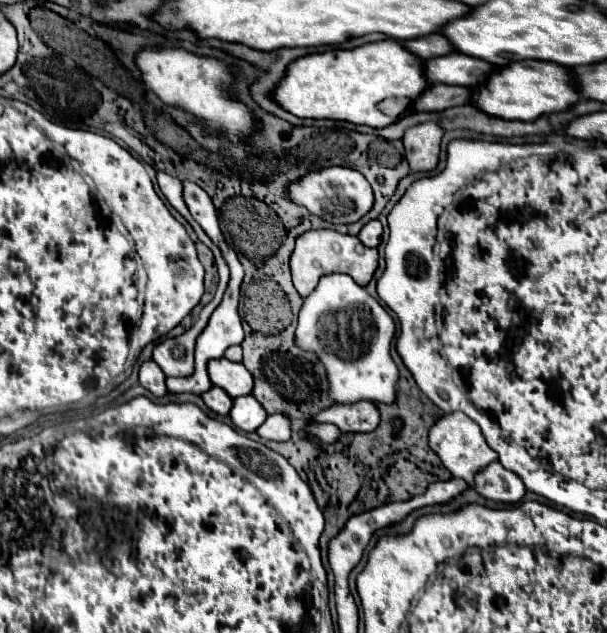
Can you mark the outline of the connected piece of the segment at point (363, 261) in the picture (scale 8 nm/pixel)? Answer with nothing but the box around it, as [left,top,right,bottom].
[291,230,377,298]

